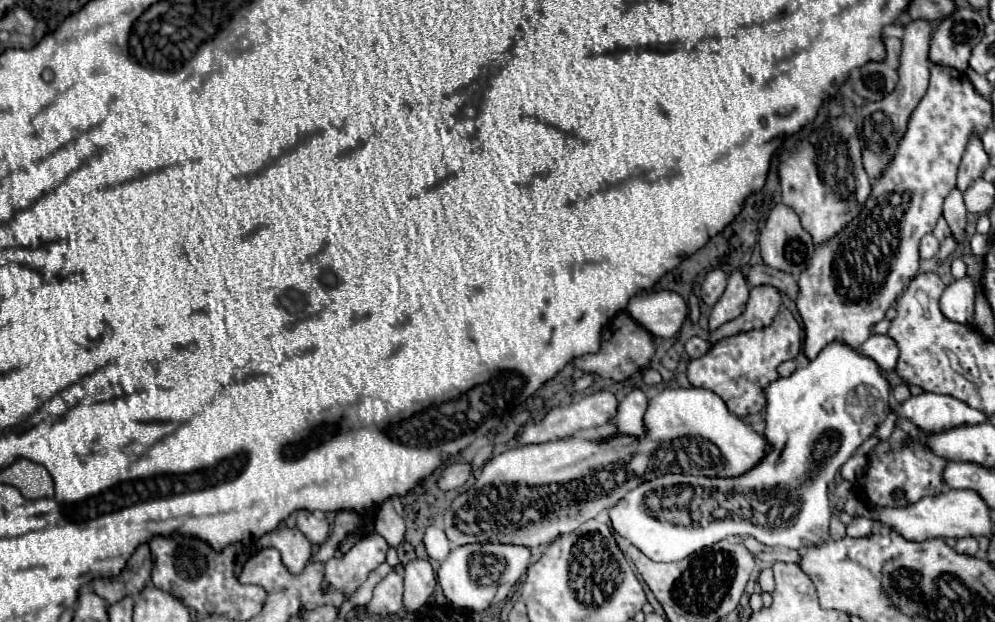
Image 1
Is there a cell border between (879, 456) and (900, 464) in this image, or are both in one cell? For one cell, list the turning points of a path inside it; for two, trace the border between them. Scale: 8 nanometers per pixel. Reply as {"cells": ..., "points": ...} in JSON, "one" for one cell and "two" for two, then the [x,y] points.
{"cells":"one","points":[[890,463]]}

